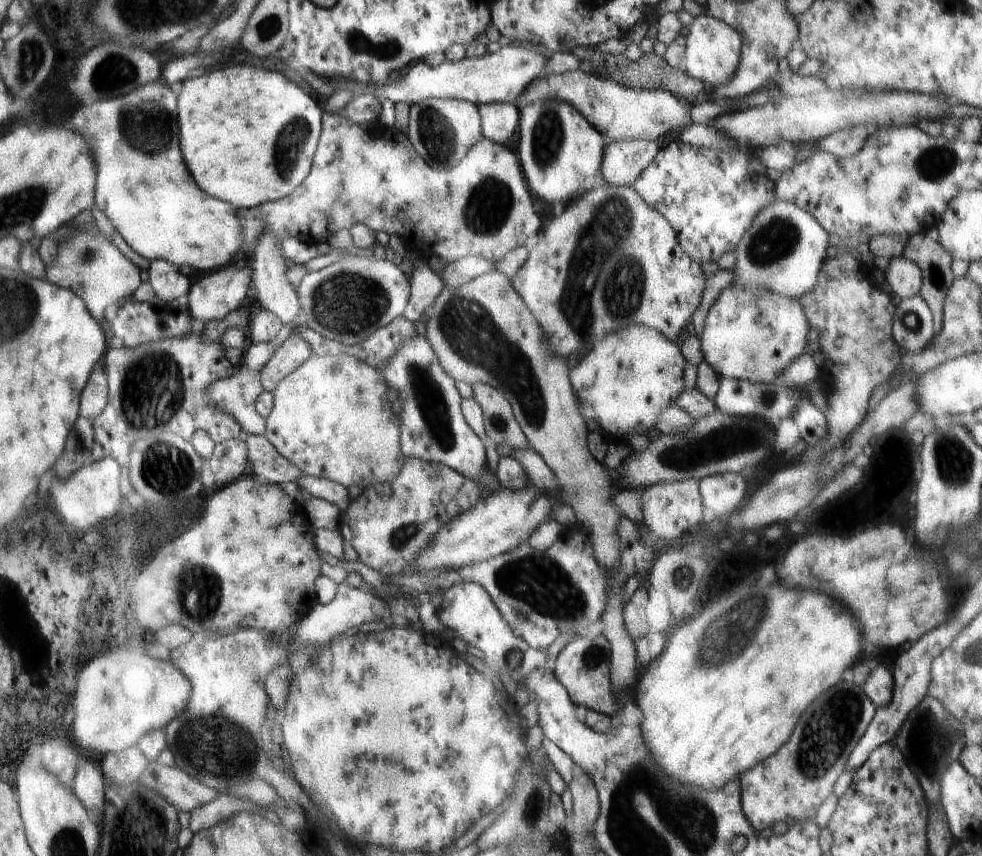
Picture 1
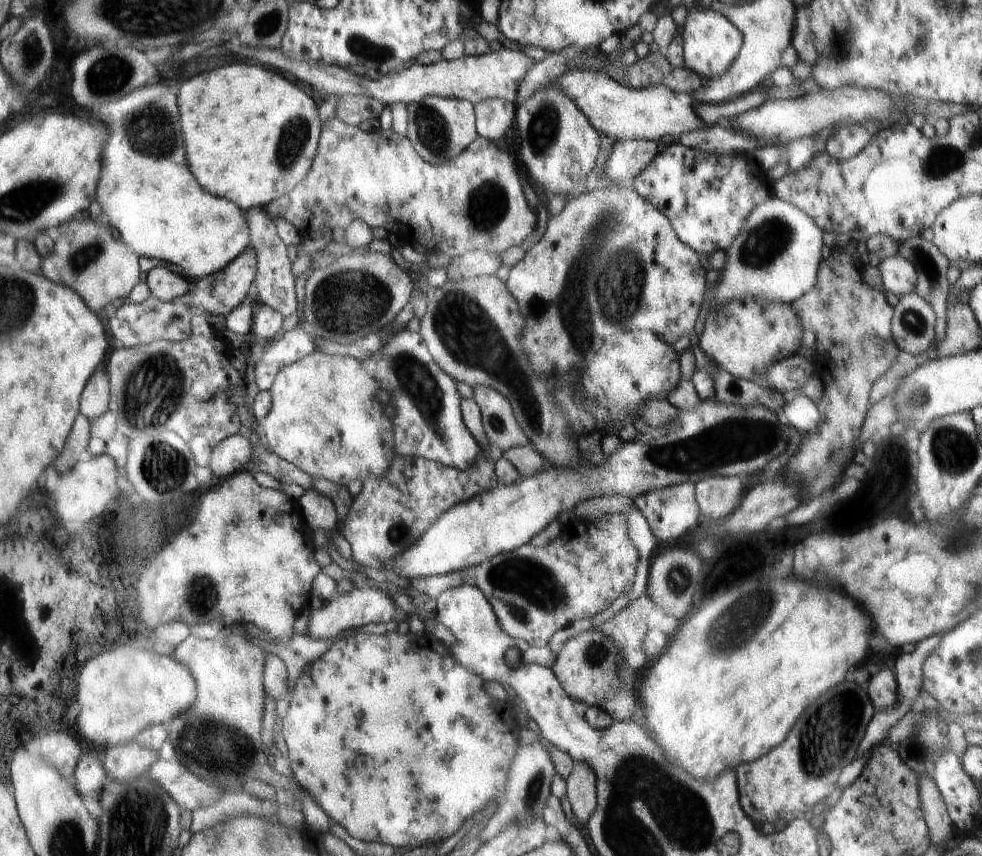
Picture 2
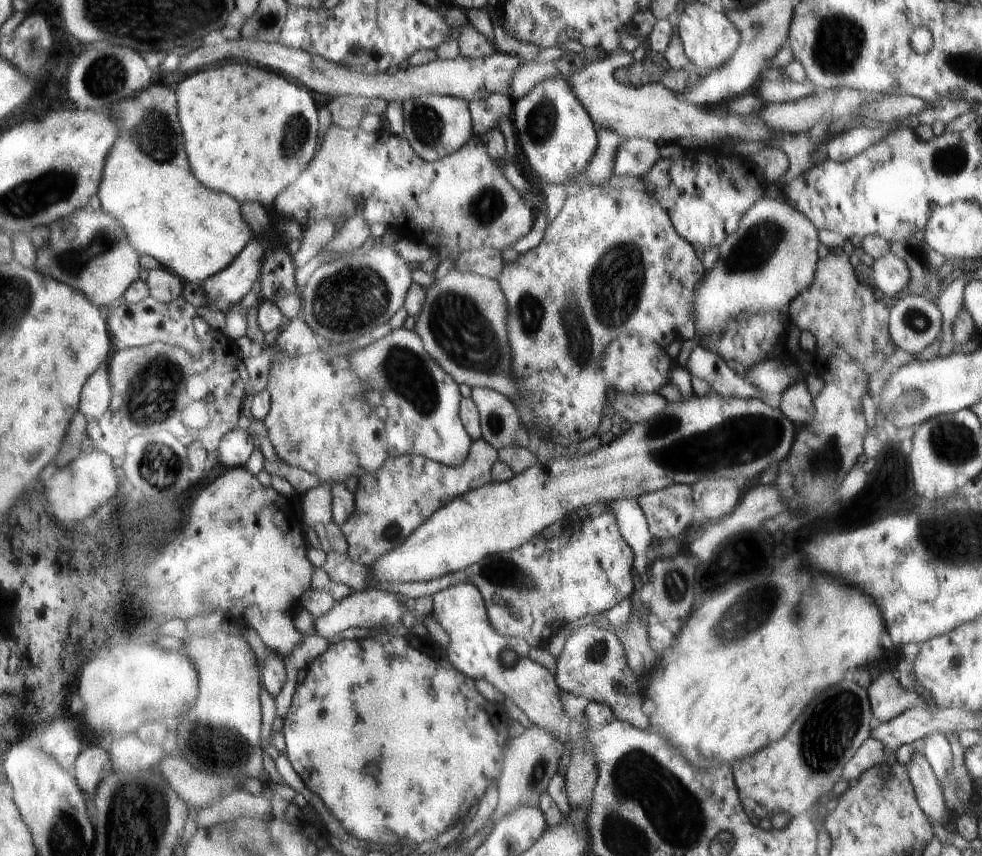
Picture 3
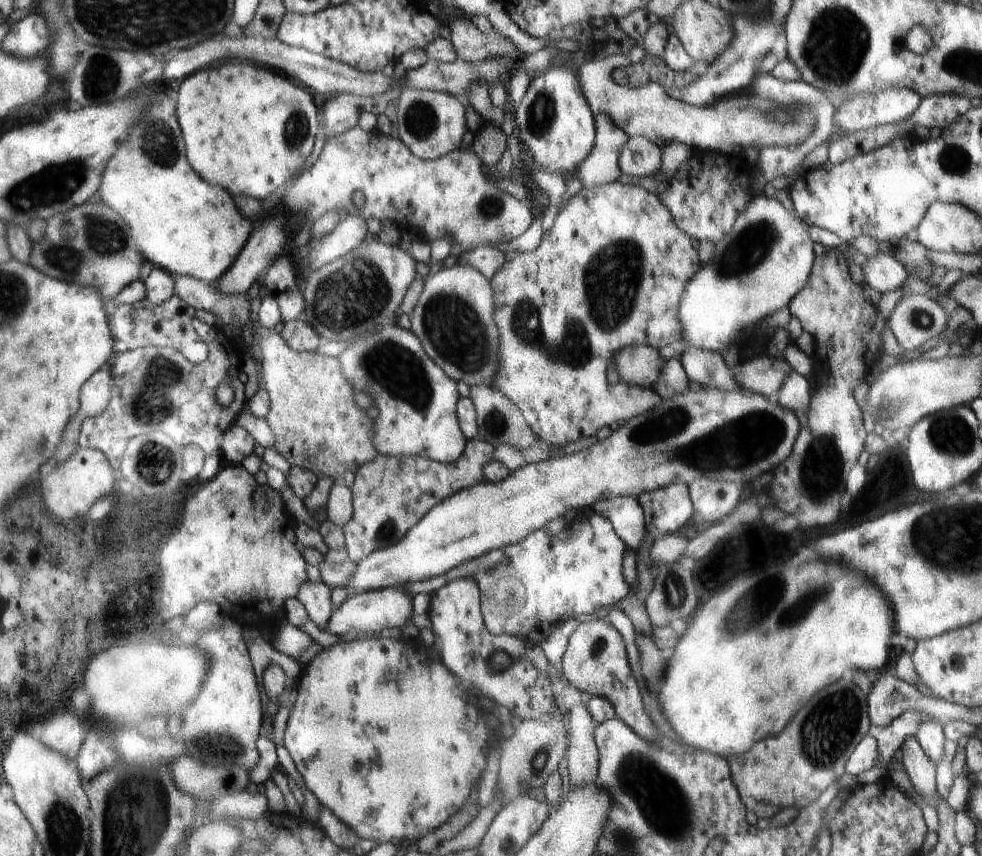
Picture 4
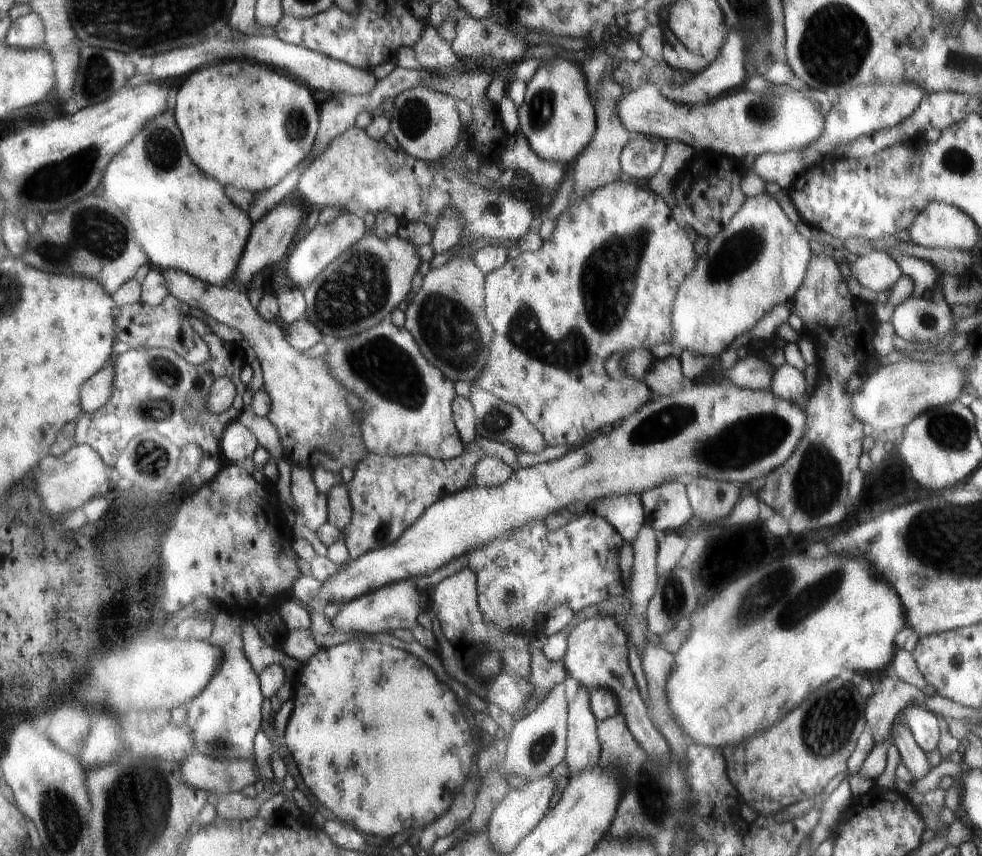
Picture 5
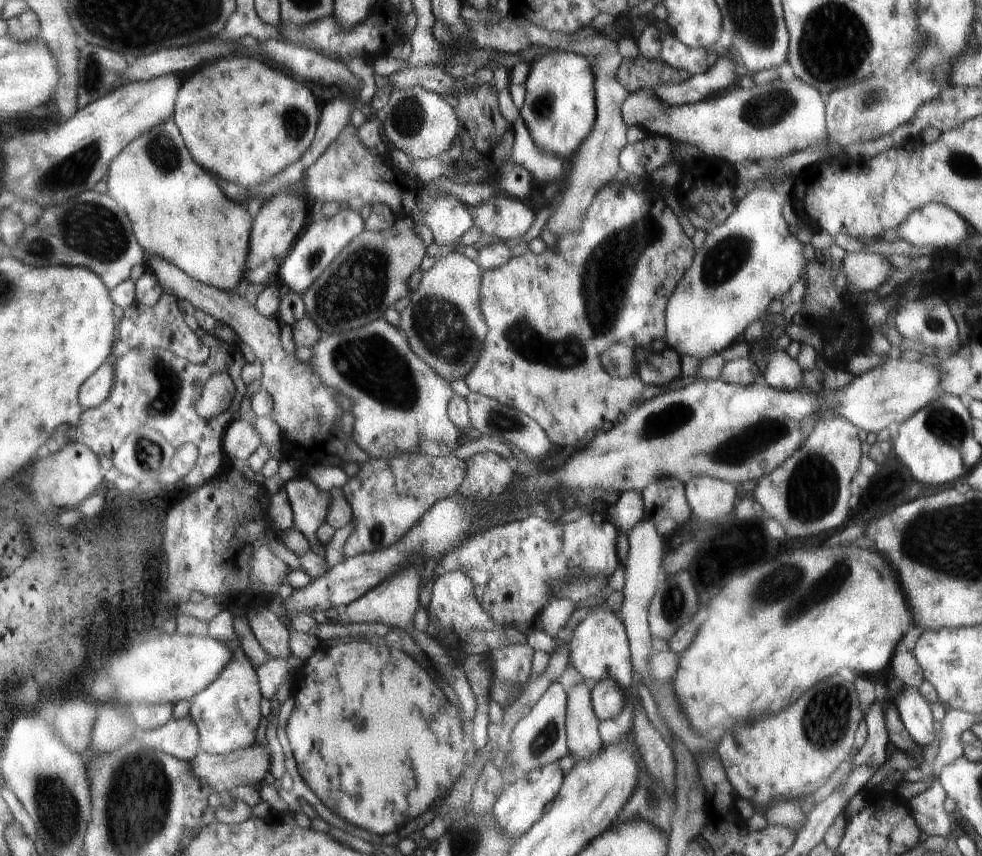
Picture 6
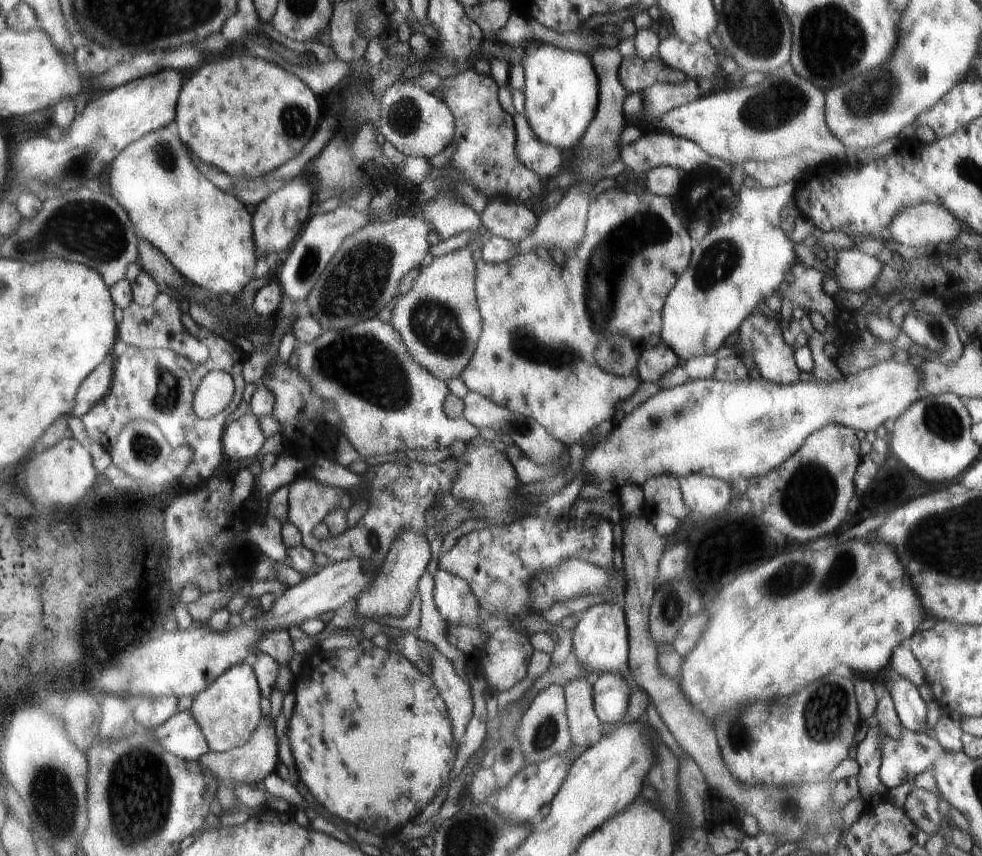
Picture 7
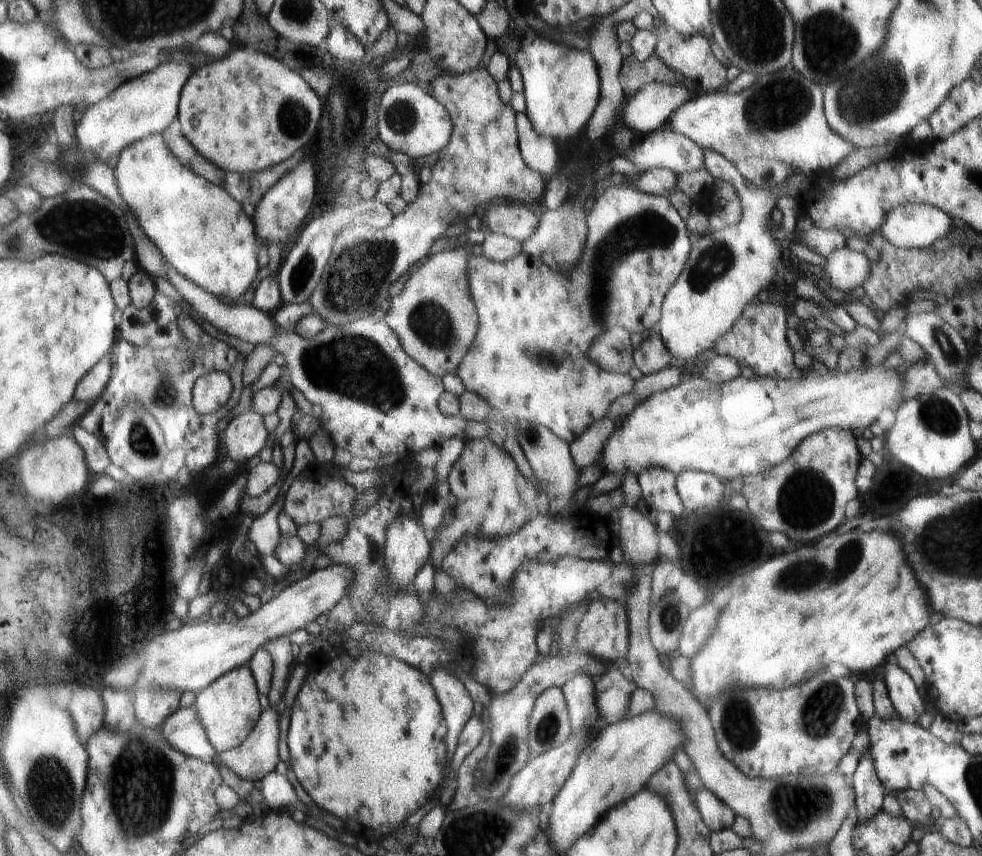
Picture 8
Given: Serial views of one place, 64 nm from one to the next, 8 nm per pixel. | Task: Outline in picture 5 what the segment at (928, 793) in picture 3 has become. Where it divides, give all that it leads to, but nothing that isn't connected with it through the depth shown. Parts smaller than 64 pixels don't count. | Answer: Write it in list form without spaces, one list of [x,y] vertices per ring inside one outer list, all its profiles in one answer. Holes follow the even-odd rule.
[[[898,717],[893,722],[893,734],[893,743],[902,756],[901,763],[910,770],[914,782],[919,781],[932,770],[925,753],[922,748],[918,747],[910,730],[902,721],[898,720]]]

